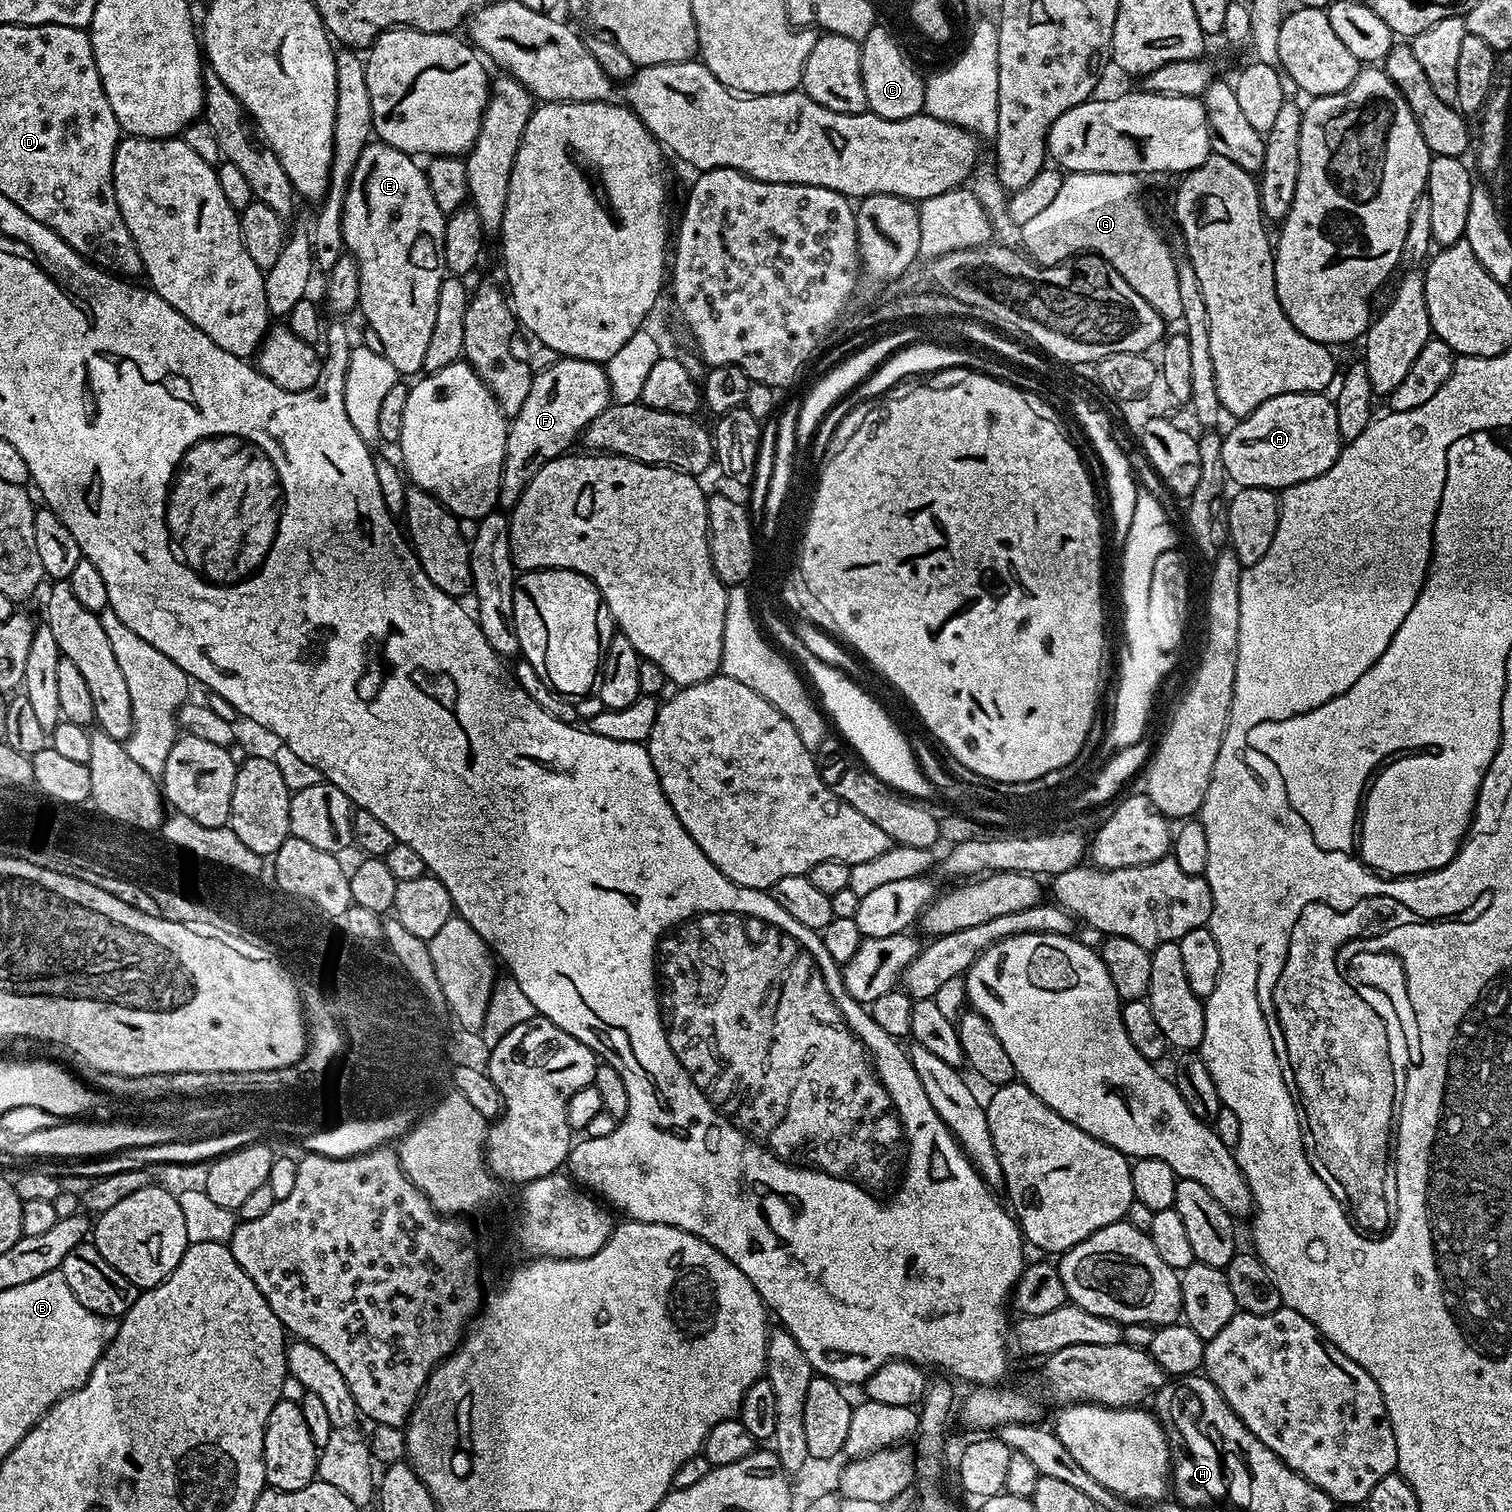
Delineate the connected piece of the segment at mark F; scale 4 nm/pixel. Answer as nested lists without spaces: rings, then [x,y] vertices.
[[[558,358],[532,378],[530,394],[522,402],[522,410],[511,417],[506,438],[506,454],[500,479],[499,507],[511,510],[522,498],[522,490],[530,486],[530,478],[546,466],[546,462],[565,455],[572,443],[584,435],[586,426],[606,410],[613,399],[605,365],[594,360]]]

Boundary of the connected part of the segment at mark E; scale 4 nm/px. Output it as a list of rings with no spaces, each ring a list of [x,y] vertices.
[[[369,142],[362,150],[358,162],[354,166],[354,174],[348,183],[348,189],[344,195],[344,213],[342,214],[342,234],[344,235],[344,247],[351,255],[355,256],[358,264],[358,278],[360,279],[360,302],[358,312],[364,315],[367,327],[382,342],[383,356],[388,359],[390,366],[401,376],[415,377],[424,372],[426,362],[426,349],[430,343],[430,334],[434,330],[434,317],[438,311],[438,290],[442,290],[442,282],[446,278],[444,266],[444,222],[446,214],[438,210],[438,202],[434,202],[434,194],[430,194],[430,182],[428,173],[423,167],[415,164],[413,157],[407,152],[398,150],[394,146],[383,142]]]

